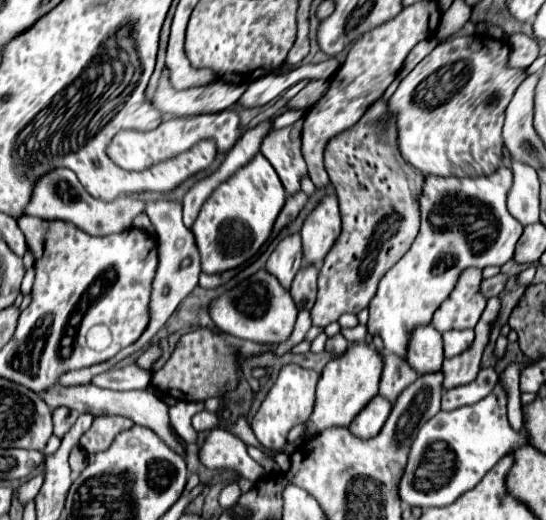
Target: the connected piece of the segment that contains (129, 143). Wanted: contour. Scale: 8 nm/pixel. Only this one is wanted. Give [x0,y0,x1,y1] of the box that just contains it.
[107,111,243,171]

